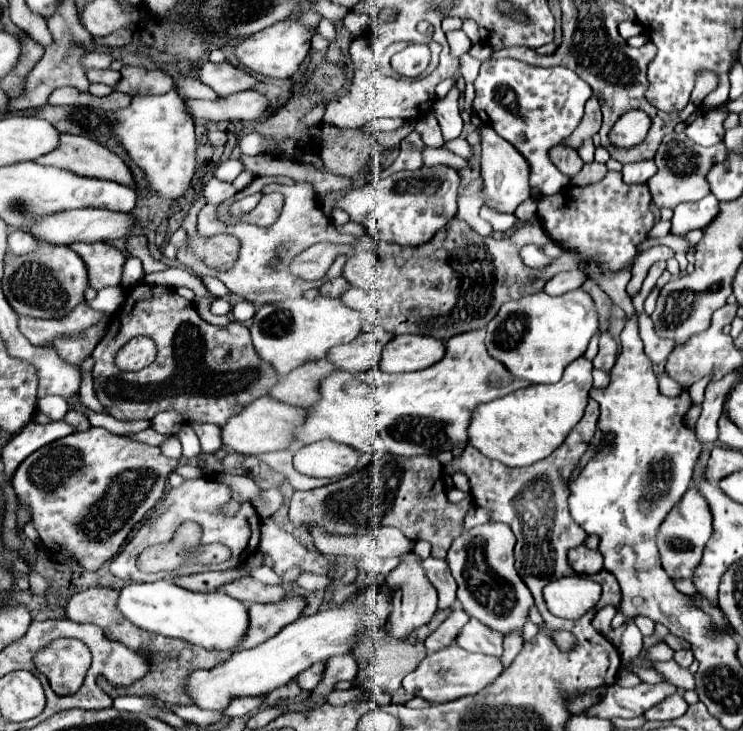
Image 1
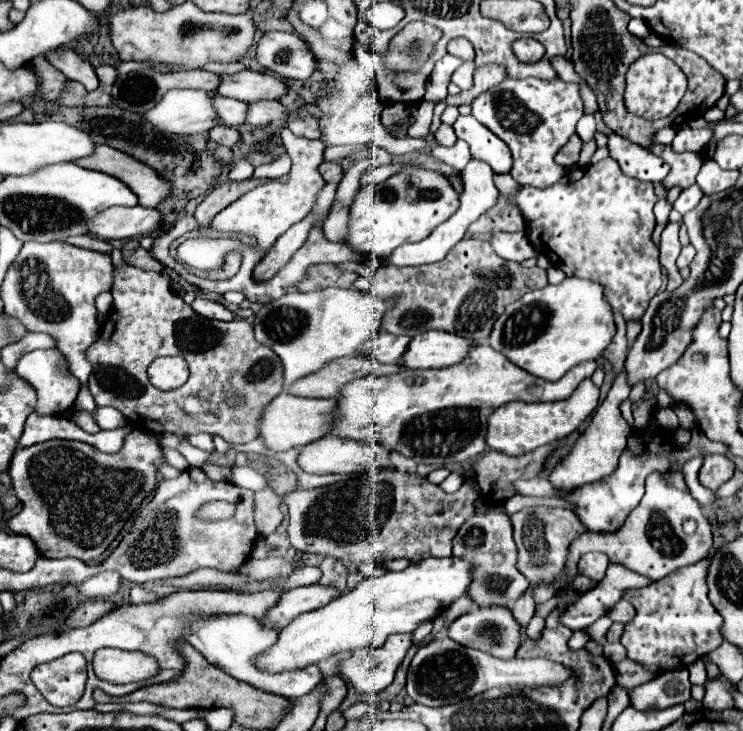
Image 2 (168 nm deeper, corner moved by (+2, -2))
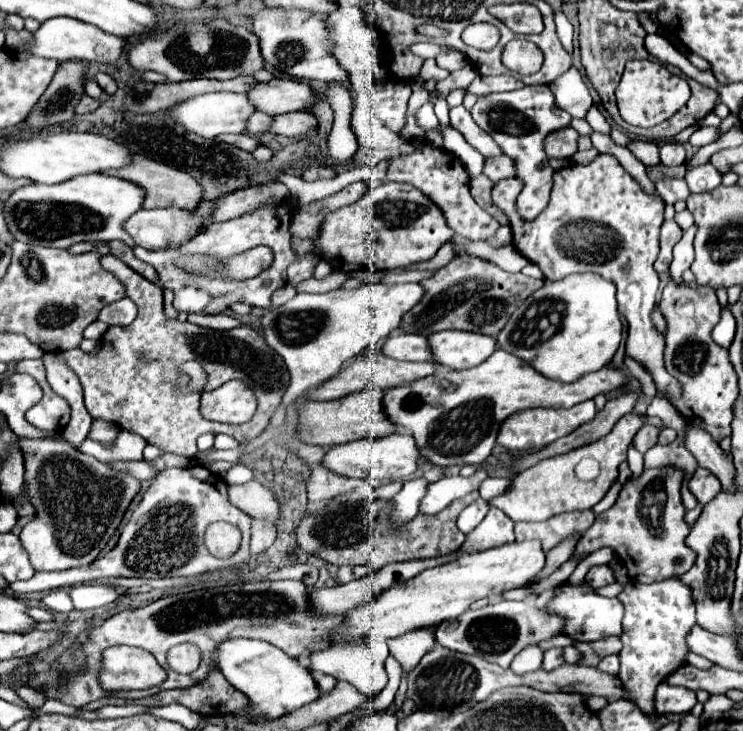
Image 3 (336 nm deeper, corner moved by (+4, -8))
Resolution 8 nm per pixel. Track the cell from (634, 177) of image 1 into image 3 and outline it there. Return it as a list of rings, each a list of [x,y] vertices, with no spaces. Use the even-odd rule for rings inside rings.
[[[593,105],[591,109],[589,109],[589,115],[587,115],[587,123],[593,127],[593,131],[599,131],[599,133],[603,133],[603,135],[609,135],[611,133],[611,125],[605,121],[605,117],[603,117],[603,113]]]

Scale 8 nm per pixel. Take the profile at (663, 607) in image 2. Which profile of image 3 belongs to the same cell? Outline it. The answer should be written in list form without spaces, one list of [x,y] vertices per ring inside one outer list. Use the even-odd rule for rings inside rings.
[[[679,579],[657,581],[651,585],[629,583],[621,593],[619,601],[625,607],[623,617],[623,649],[619,653],[621,669],[619,679],[623,681],[625,699],[635,703],[647,715],[655,715],[653,711],[653,691],[655,687],[679,667],[685,665],[685,657],[689,655],[689,647],[685,637],[697,623],[695,619],[695,601],[693,591]]]

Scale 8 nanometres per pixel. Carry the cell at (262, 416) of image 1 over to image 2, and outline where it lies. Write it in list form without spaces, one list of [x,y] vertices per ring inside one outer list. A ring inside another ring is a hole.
[[[281,393],[265,407],[259,423],[259,435],[265,439],[265,445],[275,453],[287,451],[291,447],[303,447],[311,441],[317,441],[319,437],[329,435],[331,421],[335,421],[337,403],[337,399],[307,399]]]

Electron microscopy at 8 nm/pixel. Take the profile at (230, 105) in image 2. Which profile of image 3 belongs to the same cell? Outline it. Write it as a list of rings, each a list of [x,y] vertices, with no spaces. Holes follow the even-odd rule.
[[[253,113],[249,119],[247,119],[247,133],[249,135],[255,135],[255,133],[265,133],[267,131],[267,125],[271,123],[271,117],[265,115],[265,113]]]

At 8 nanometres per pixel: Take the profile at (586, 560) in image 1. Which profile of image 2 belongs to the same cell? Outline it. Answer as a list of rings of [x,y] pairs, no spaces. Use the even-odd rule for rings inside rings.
[[[587,553],[579,559],[579,573],[591,577],[593,581],[601,581],[605,577],[609,559],[603,553]]]

